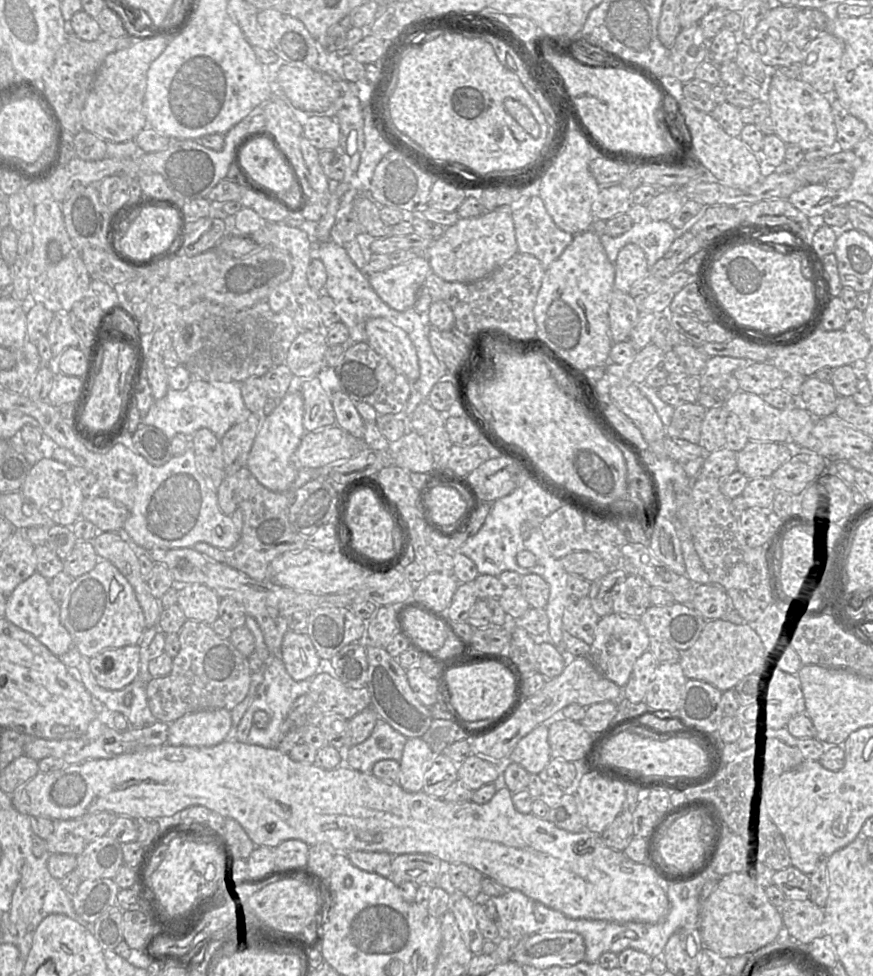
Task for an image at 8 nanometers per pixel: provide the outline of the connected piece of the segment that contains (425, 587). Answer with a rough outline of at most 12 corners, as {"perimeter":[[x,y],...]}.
{"perimeter":[[452,572],[428,573],[412,599],[446,611],[460,585]]}

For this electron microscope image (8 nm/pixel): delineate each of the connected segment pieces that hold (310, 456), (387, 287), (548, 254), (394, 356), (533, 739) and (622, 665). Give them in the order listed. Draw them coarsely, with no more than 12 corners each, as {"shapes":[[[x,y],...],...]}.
{"shapes":[[[334,424],[306,432],[295,451],[299,468],[353,457],[363,439]],[[426,255],[367,275],[390,307],[414,307]],[[534,193],[511,215],[518,251],[544,267],[574,235],[561,230]],[[383,317],[368,319],[367,342],[410,383],[419,377],[407,332]],[[546,724],[535,727],[509,761],[541,774],[552,759]],[[638,617],[600,618],[588,658],[624,687],[650,636]]]}

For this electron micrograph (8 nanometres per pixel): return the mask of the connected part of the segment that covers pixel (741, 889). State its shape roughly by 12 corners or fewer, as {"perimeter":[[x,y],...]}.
{"perimeter":[[752,872],[721,876],[701,904],[704,948],[724,958],[783,929]]}

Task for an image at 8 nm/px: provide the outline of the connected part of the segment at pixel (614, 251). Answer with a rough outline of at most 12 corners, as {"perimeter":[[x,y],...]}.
{"perimeter":[[595,219],[614,263],[627,244],[642,248],[650,268],[662,258],[678,231],[667,221],[635,224],[624,234],[604,233],[607,220]]}

